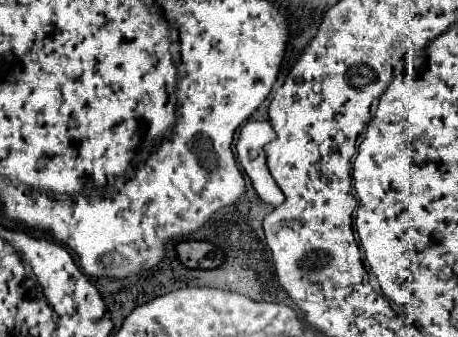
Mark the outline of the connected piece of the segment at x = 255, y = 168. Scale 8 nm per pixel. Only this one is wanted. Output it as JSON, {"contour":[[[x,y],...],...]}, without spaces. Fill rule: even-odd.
{"contour":[[[248,121],[238,135],[236,157],[246,175],[250,177],[258,197],[278,207],[284,201],[284,195],[280,193],[280,187],[276,185],[266,167],[266,153],[264,153],[264,145],[270,143],[272,139],[274,129],[268,121]]]}

